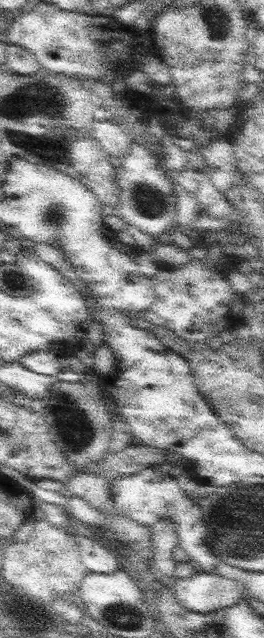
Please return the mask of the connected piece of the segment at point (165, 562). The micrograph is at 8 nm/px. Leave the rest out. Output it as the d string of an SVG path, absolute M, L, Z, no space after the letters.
M162 519L151 526L153 536L152 569L167 576L176 577L176 561L172 550L179 546L179 536L174 521Z

